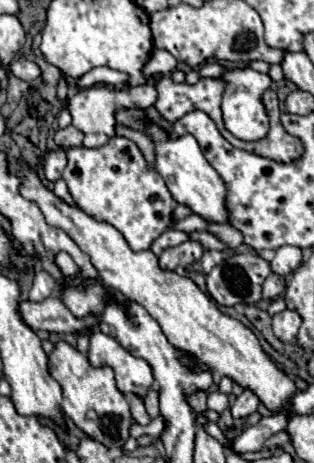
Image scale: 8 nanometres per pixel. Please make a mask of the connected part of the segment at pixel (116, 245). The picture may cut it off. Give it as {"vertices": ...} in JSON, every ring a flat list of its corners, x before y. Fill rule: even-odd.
{"vertices":[[20,168,16,174,22,176,20,194,26,200,38,204,46,222,64,230,80,246,80,250,90,256,94,268,100,272,104,286,142,304,146,312,160,324,164,336,174,348,186,350,196,358,200,366,206,366,212,372,214,384,218,384,222,376,230,376,242,388,250,388,266,404,268,410,278,412,284,408,288,398,296,392,296,384,276,368,250,328,246,328,240,320,222,314,216,302,208,298,208,294,204,294,188,276,162,270,152,250,132,252,124,236,114,226,88,216,76,204,68,204,58,198,42,184,34,170]]}

